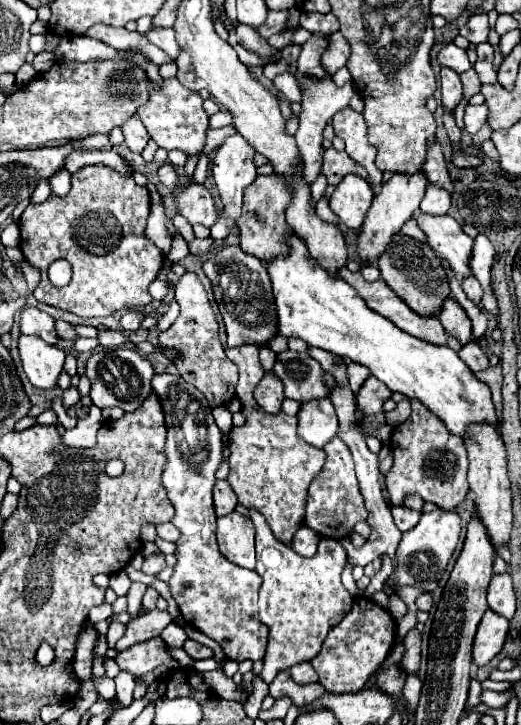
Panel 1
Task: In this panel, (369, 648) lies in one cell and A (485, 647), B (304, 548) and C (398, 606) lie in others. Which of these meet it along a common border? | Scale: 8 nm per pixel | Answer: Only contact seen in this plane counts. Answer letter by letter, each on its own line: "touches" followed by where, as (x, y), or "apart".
A: apart
B: apart
C: touches (390, 614)

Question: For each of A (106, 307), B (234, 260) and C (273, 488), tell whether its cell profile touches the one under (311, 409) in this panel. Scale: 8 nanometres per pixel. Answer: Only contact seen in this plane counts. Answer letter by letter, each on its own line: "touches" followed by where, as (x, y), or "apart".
A: apart
B: apart
C: touches (303, 439)

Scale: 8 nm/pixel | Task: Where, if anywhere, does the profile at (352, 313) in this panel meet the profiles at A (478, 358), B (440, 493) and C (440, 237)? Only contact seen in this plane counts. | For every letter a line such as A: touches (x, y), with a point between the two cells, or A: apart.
A: touches (465, 363)
B: touches (438, 417)
C: apart

